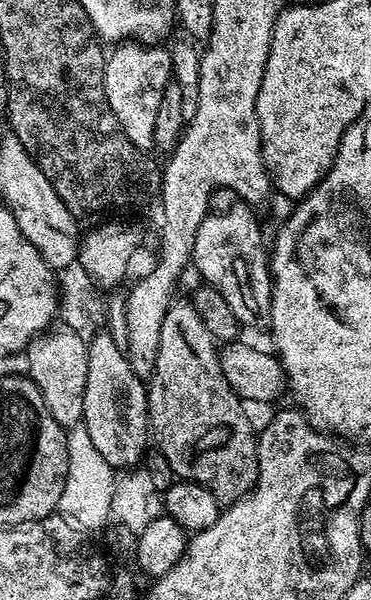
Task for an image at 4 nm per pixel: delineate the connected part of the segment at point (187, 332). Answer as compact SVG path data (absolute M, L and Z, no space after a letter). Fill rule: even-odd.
M182 297L176 298L165 313L165 321L161 325L161 345L159 352L155 358L155 368L151 374L149 382L146 384L147 389L147 421L149 424L150 434L153 436L153 443L159 446L159 451L163 454L165 462L171 466L171 471L180 480L188 483L196 483L205 489L209 489L209 493L213 493L213 497L217 497L217 501L221 505L230 505L238 501L241 497L245 497L255 488L257 481L257 473L259 472L259 445L257 442L256 428L251 428L251 423L247 420L247 415L243 412L244 404L241 402L235 390L229 385L229 381L225 381L225 373L221 373L221 365L219 364L219 351L217 343L211 340L211 331L203 324L203 319L199 316L199 311L187 299Z

